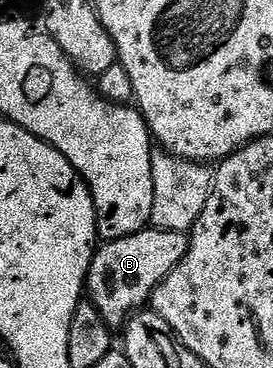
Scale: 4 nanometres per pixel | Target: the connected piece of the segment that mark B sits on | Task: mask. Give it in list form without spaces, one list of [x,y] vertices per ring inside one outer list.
[[[147,226],[141,232],[103,243],[94,253],[88,277],[88,296],[104,314],[104,322],[118,330],[128,317],[151,299],[160,281],[186,256],[190,236],[185,232],[169,232],[167,228]]]

